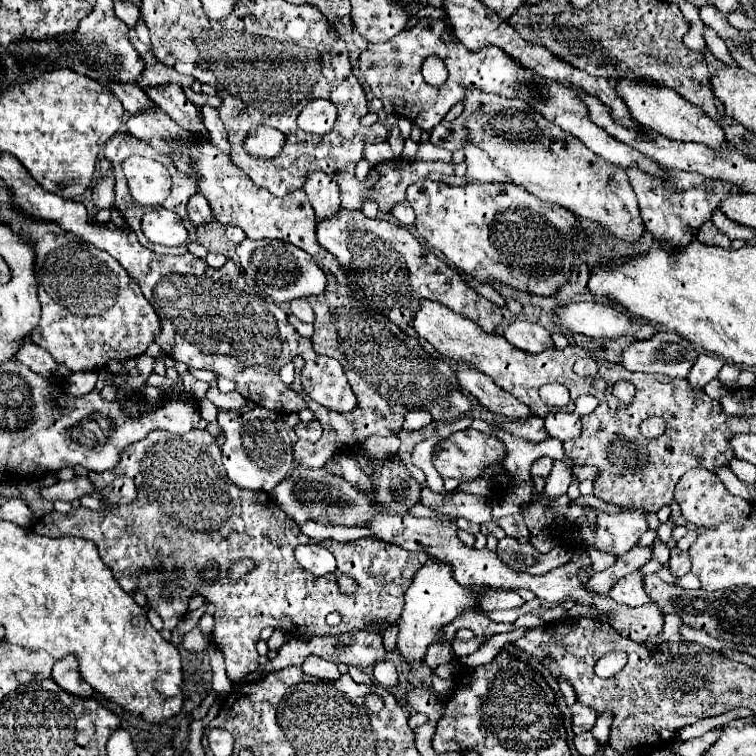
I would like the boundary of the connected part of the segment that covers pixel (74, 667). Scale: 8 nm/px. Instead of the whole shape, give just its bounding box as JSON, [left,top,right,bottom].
[51,655,93,697]

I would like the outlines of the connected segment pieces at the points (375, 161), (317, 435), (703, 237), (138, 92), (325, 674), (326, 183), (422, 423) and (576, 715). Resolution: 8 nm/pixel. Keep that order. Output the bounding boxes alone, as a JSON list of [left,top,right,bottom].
[[363,141,395,167],[295,419,321,443],[697,221,731,249],[109,81,153,113],[301,655,339,681],[303,171,341,221],[403,411,431,433],[571,701,597,735]]

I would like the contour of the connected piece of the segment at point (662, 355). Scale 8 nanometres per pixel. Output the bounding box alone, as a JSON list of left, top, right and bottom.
[623,331,699,377]

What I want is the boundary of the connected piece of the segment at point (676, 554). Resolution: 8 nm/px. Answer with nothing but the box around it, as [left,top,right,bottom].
[667,549,691,577]

